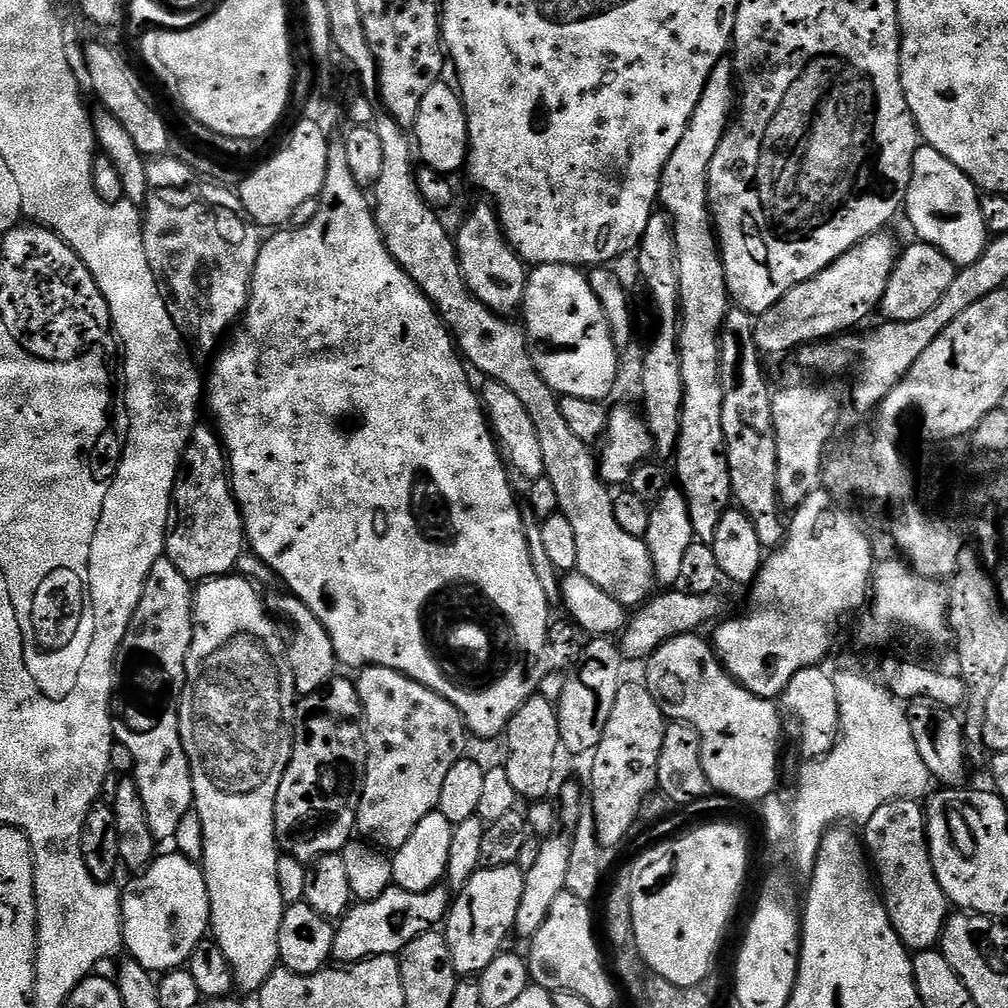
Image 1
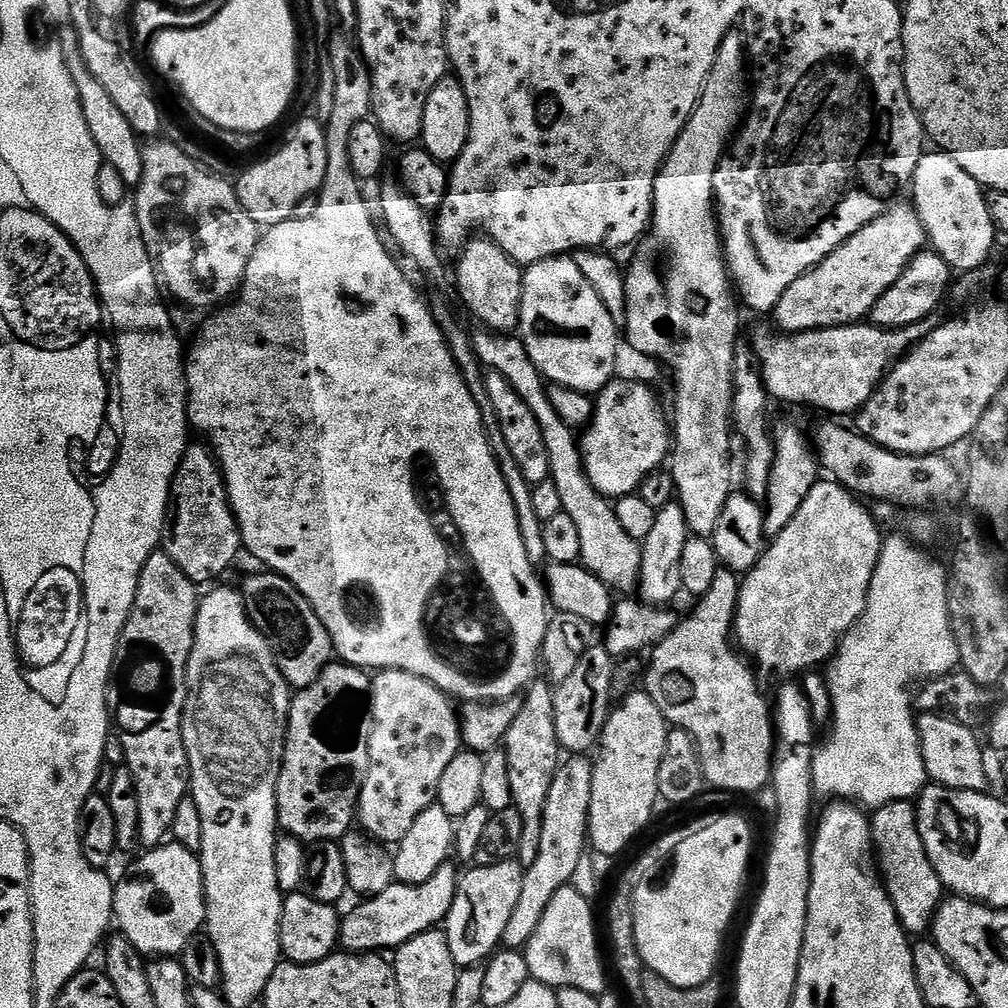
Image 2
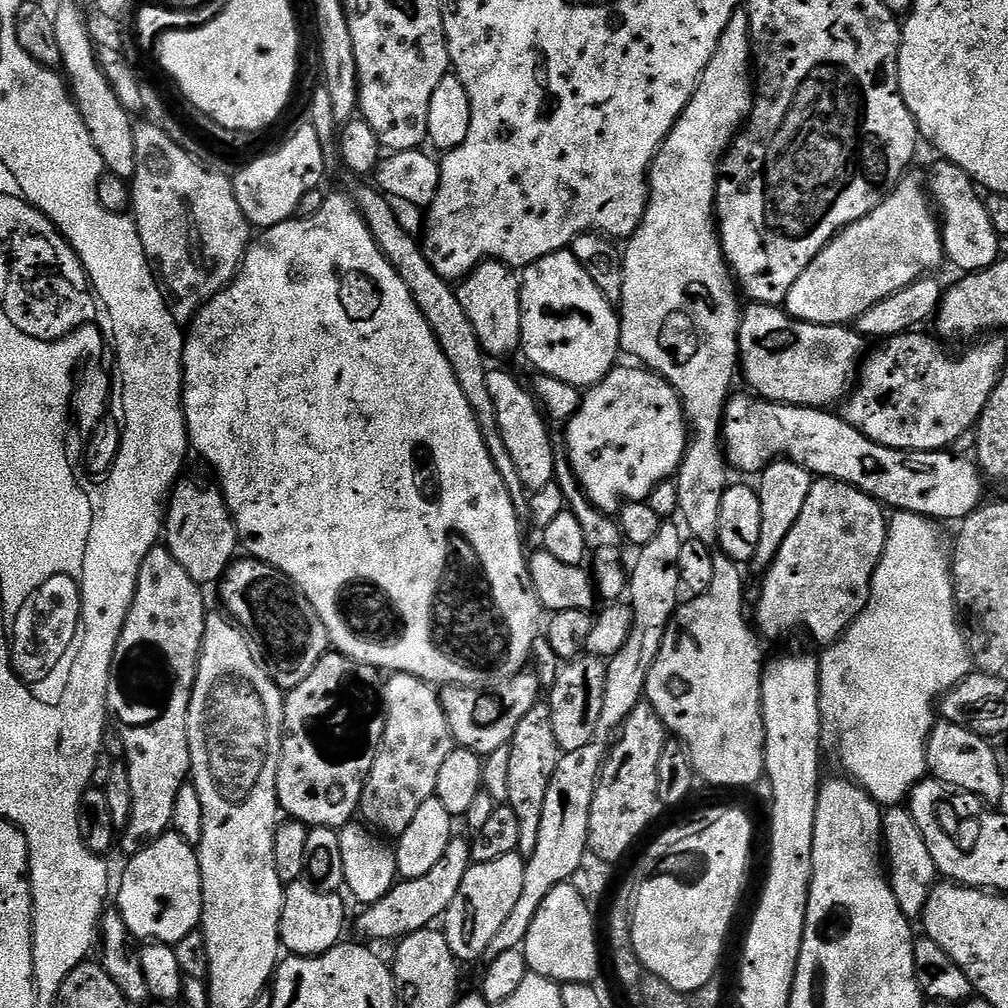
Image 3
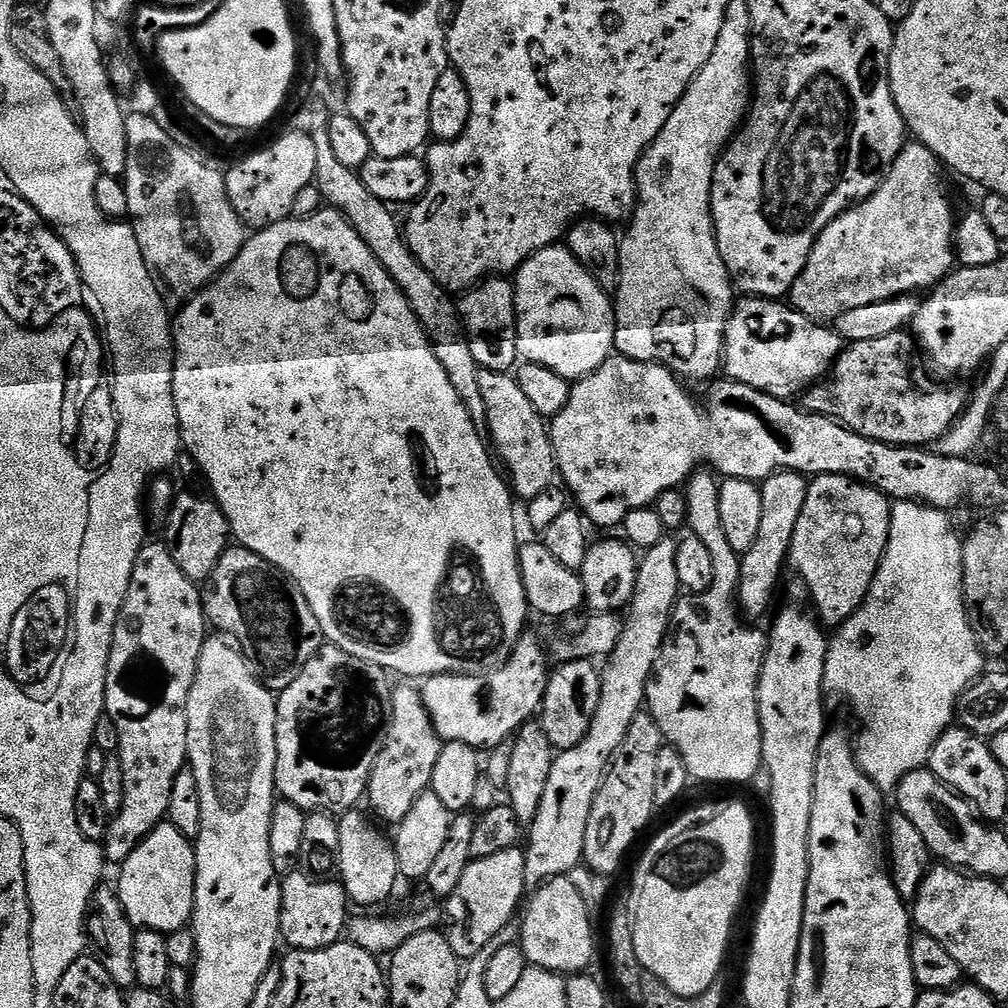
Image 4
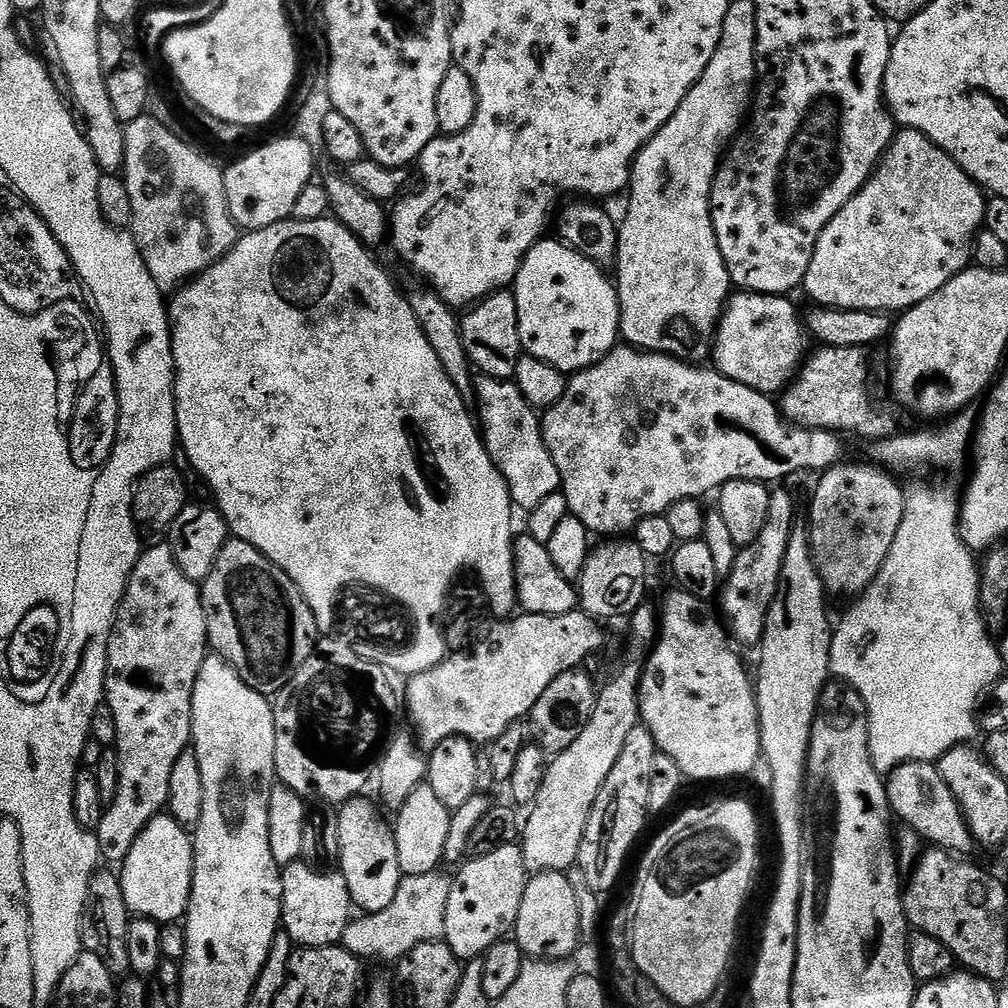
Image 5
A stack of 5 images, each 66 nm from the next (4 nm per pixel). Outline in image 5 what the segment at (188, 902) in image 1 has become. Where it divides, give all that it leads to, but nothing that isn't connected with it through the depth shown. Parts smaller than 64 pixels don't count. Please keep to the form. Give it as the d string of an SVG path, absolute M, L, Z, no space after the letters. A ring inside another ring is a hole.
M170 814L155 816L142 830L142 834L138 834L130 854L124 859L122 871L119 873L122 894L126 898L129 913L156 920L162 926L179 921L188 911L193 870L194 840L189 829L183 828Z

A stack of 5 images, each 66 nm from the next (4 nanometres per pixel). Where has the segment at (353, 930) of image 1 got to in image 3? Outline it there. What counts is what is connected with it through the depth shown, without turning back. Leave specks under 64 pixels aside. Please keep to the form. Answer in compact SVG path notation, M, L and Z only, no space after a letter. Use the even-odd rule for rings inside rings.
M460 834L453 835L446 846L446 854L438 858L438 862L430 869L430 874L422 874L422 878L413 880L401 879L392 885L392 889L378 902L367 905L364 913L356 920L356 928L368 940L399 941L412 932L435 925L448 911L450 902L454 902L454 894L458 894L458 886L462 886L462 878L466 878L466 870L471 868L472 846Z

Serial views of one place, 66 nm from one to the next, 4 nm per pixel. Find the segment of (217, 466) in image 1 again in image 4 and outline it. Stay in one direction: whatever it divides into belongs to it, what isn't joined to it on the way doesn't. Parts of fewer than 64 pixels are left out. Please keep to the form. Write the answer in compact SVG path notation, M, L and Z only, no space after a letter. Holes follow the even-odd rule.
M181 491L176 497L166 525L166 543L172 549L174 562L178 562L178 570L182 570L186 578L197 582L211 581L218 562L230 547L230 529L226 514L215 499L205 496L191 496L190 493Z

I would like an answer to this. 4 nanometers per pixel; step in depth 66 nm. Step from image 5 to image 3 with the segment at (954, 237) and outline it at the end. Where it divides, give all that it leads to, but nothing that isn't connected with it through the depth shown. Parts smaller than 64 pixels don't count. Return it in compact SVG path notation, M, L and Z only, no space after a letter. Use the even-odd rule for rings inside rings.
M913 174L904 175L896 188L866 218L846 226L798 274L783 309L794 320L811 324L851 325L870 306L927 277L945 263L942 224L934 211L929 189Z

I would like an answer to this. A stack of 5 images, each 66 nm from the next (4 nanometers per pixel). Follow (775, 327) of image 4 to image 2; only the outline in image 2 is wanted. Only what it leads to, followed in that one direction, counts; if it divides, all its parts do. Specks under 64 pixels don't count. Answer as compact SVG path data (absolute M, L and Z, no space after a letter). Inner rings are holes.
M929 318L927 320L919 320L914 322L908 328L877 328L871 322L857 322L854 324L843 324L837 328L819 328L818 330L810 330L809 332L794 332L785 334L775 327L760 328L753 334L752 340L750 339L750 347L756 354L756 363L760 369L760 377L764 380L764 389L768 391L769 397L773 401L781 400L784 404L809 404L812 408L821 408L824 412L833 412L833 417L844 418L840 416L851 417L853 414L860 411L864 407L865 402L874 394L874 390L880 385L880 381L888 374L888 369L892 367L896 361L900 360L907 354L909 350L914 347L916 343L922 338L926 338L932 333L937 326L935 319Z

